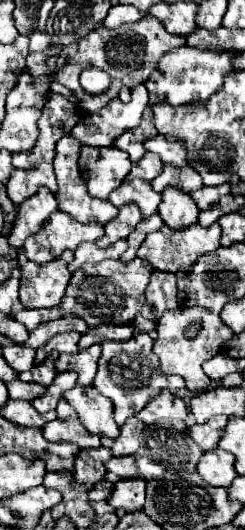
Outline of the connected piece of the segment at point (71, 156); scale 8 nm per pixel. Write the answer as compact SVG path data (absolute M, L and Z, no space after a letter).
M65 135L57 141L57 155L55 155L55 161L53 161L53 169L55 169L55 175L57 175L57 183L59 183L59 191L57 191L57 203L59 203L59 209L69 213L75 221L79 223L89 223L89 221L97 221L101 225L107 225L111 219L117 217L117 207L113 207L109 201L101 201L101 199L93 199L85 187L85 181L79 173L79 165L77 165L77 159L79 159L79 149L81 149L81 143L73 137L73 135Z

